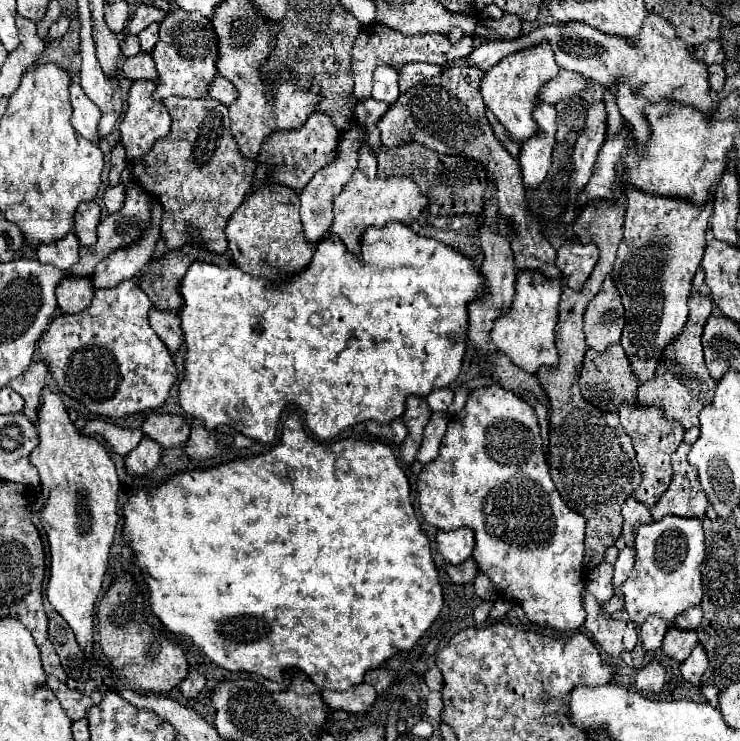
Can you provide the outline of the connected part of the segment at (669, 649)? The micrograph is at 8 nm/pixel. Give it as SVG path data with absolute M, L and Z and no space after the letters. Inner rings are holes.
M670 627L668 633L664 635L662 651L664 651L664 655L668 655L670 659L682 663L684 659L688 659L688 655L692 653L692 649L694 649L696 645L698 645L696 631L682 631L682 629Z

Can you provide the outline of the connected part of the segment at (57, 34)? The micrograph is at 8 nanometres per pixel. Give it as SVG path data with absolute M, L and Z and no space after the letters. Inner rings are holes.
M62 15L58 21L54 21L52 25L50 25L50 31L48 31L48 41L46 41L46 47L50 47L50 43L52 41L56 41L56 39L62 39L64 37L64 33L68 31L68 19Z

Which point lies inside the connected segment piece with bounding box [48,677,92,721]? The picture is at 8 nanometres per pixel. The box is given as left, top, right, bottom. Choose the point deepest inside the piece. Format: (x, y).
(75, 704)

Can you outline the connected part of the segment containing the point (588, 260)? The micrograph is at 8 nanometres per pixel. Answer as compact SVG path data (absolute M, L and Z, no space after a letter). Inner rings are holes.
M564 243L558 249L556 267L562 271L566 285L574 291L580 291L584 281L590 277L594 265L598 261L598 247L594 243Z

